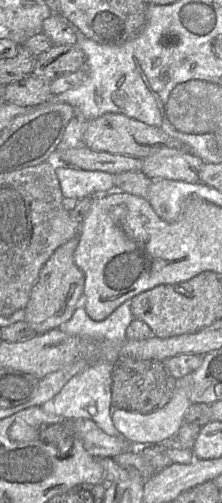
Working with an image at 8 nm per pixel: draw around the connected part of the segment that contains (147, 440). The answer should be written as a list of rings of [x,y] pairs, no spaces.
[[[175,388],[169,403],[155,412],[141,414],[112,408],[111,418],[119,435],[139,450],[175,437],[191,404],[184,389]]]

